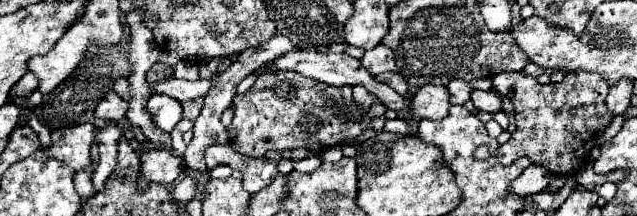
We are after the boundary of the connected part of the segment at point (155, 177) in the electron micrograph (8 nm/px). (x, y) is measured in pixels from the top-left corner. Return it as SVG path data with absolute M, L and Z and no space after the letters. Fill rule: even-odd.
M150 150L140 158L138 188L146 190L150 184L172 184L182 174L182 160L170 150Z

